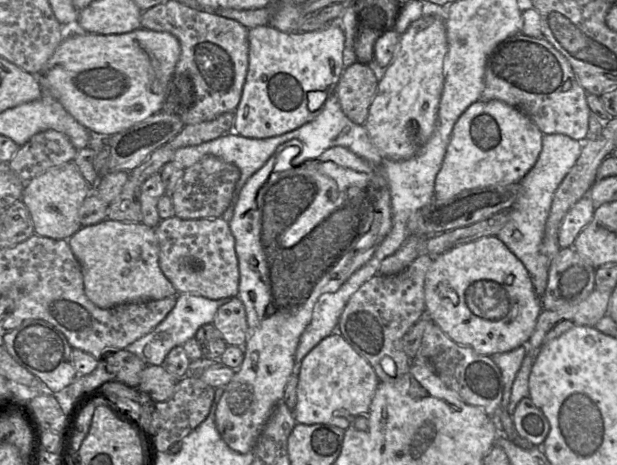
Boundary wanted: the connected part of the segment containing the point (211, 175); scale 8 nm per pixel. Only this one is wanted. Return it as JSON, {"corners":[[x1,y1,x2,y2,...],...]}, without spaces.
{"corners":[[205,155,184,170,177,187,170,193,174,216,180,219,218,218,232,201,235,186,240,178,239,169,213,155]]}

